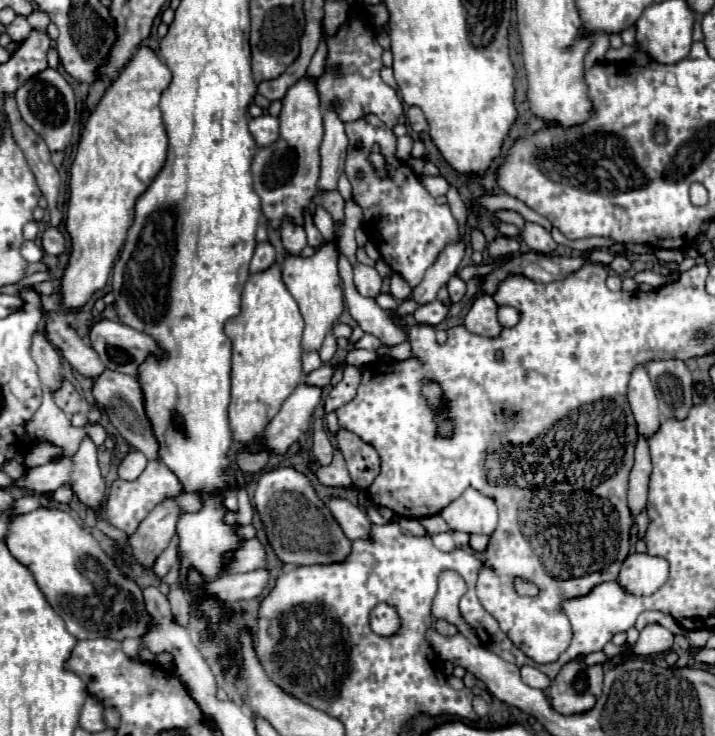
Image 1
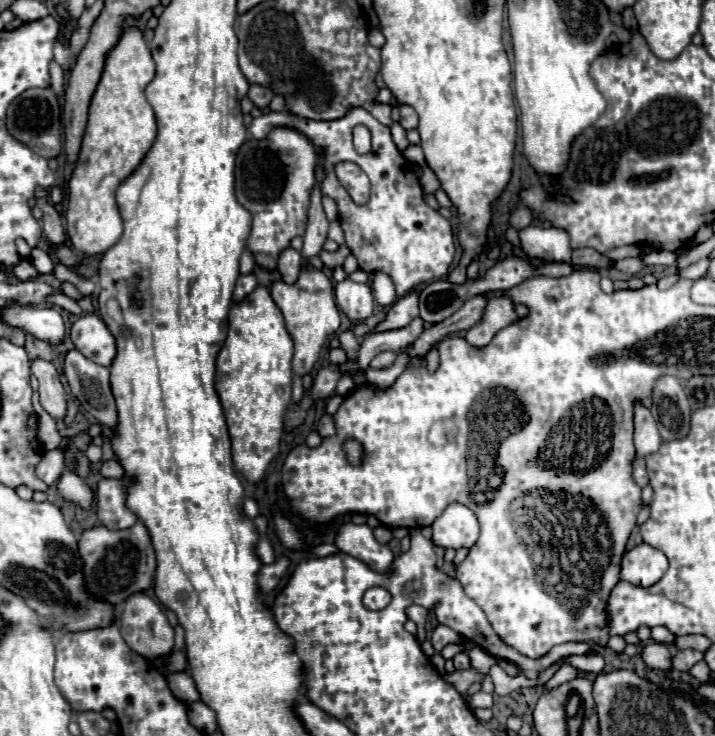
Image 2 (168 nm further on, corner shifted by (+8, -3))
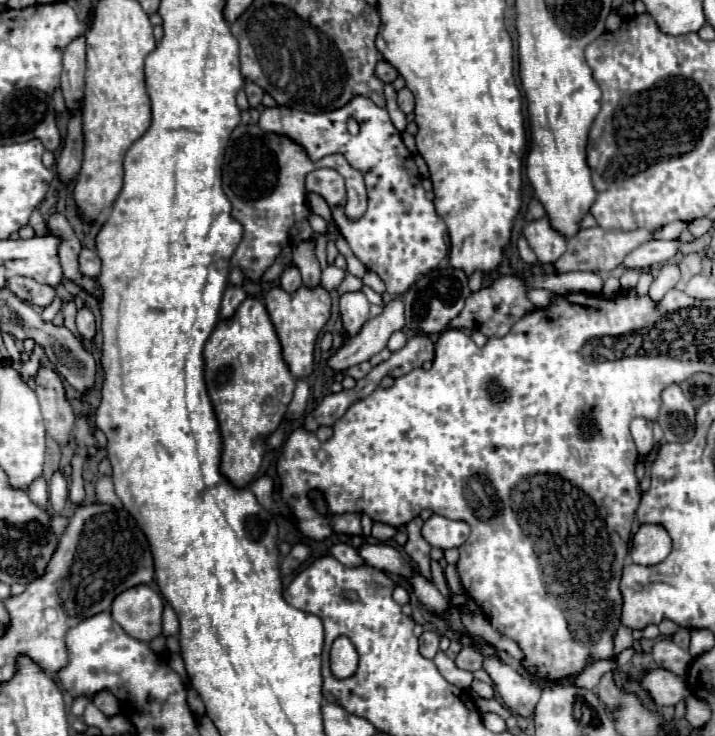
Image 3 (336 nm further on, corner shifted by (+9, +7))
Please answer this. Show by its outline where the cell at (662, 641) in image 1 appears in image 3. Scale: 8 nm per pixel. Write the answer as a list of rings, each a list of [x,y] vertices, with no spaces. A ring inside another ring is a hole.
[[[659,639],[655,645],[653,645],[653,659],[655,663],[661,667],[661,669],[667,669],[667,671],[673,671],[675,675],[685,675],[693,657],[685,651],[685,649],[679,649],[671,639]]]

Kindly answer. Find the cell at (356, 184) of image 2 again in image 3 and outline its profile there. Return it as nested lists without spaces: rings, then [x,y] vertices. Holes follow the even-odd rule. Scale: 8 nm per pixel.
[[[239,125],[229,139],[225,161],[223,161],[223,191],[233,205],[233,217],[243,225],[243,241],[231,257],[231,265],[245,269],[249,279],[261,279],[263,273],[275,263],[281,249],[289,243],[289,229],[295,221],[309,217],[305,177],[313,169],[333,168],[343,171],[347,185],[347,207],[349,219],[359,219],[367,209],[367,189],[363,173],[349,165],[340,153],[332,154],[313,163],[307,151],[293,139],[277,133],[263,133],[259,129],[249,129]],[[241,155],[243,161],[237,159]]]

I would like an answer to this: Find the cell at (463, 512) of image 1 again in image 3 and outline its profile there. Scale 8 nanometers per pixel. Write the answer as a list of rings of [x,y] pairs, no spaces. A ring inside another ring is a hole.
[[[431,515],[423,525],[423,537],[429,541],[431,547],[439,547],[445,551],[463,545],[463,541],[469,537],[469,525],[465,521]]]

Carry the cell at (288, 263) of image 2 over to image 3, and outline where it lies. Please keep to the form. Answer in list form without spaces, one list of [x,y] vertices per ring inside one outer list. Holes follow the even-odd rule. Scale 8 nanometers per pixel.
[[[293,263],[287,265],[285,271],[283,271],[283,275],[281,275],[281,279],[279,279],[279,283],[281,283],[281,287],[283,287],[285,291],[289,291],[289,293],[295,291],[295,289],[299,289],[299,287],[303,285],[299,269],[297,269]]]

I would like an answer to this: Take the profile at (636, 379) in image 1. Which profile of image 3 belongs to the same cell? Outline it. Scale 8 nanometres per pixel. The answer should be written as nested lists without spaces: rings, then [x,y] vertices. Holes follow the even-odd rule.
[[[637,417],[631,423],[631,435],[641,455],[647,455],[653,449],[653,421]]]

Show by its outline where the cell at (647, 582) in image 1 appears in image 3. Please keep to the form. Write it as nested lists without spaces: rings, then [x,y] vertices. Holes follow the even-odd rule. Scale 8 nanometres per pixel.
[[[641,525],[631,541],[631,561],[657,565],[671,553],[671,537],[661,525]]]

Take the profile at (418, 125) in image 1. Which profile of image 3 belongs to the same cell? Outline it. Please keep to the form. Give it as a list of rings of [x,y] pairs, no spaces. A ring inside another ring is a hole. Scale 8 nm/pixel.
[[[403,87],[403,89],[397,93],[397,105],[399,105],[399,109],[401,109],[405,115],[413,113],[415,101],[413,101],[413,93],[411,93],[407,87]]]

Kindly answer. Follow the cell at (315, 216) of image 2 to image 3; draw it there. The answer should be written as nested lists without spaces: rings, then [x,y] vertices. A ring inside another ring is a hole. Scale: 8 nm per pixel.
[[[307,239],[307,241],[293,245],[293,263],[299,267],[303,283],[307,287],[319,285],[321,269],[319,269],[319,261],[315,257],[315,239]]]

